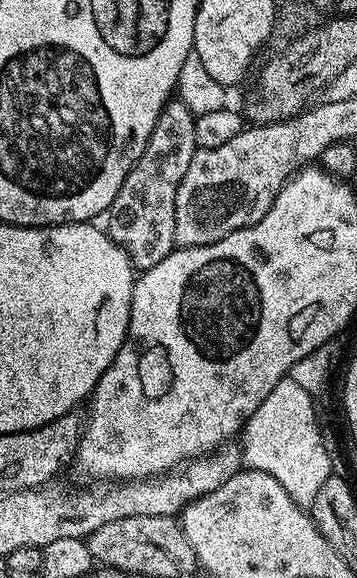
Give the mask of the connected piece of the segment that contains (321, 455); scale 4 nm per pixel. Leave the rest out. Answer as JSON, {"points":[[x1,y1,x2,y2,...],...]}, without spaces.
{"points":[[285,377,241,431,242,463,250,471,271,474,297,505,310,509,323,482,333,474,331,456,315,414,314,397]]}

